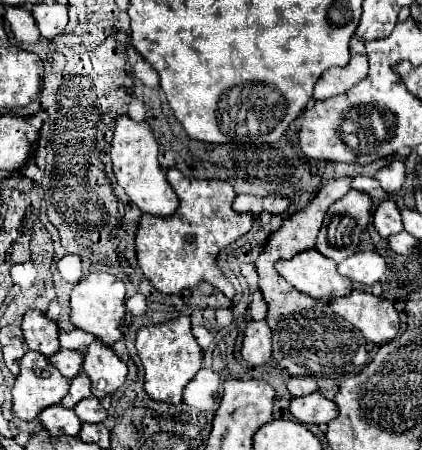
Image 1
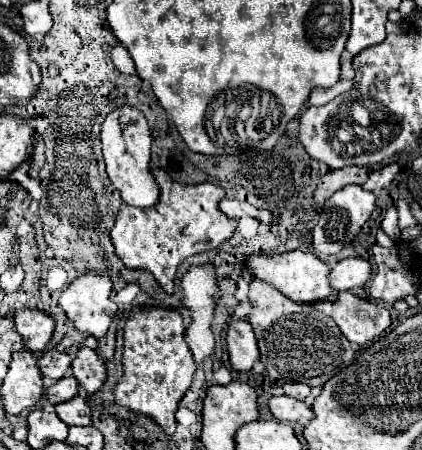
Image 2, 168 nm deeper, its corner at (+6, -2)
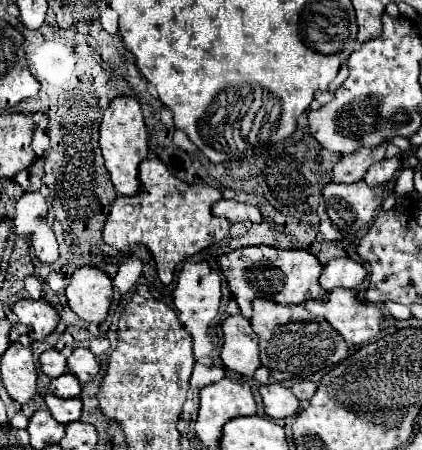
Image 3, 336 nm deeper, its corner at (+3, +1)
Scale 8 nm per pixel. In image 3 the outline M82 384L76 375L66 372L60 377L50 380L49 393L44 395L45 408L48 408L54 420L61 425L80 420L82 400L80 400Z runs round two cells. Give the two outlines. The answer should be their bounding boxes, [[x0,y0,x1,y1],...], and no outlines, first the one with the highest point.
[[49,372,82,398],[44,393,82,425]]

